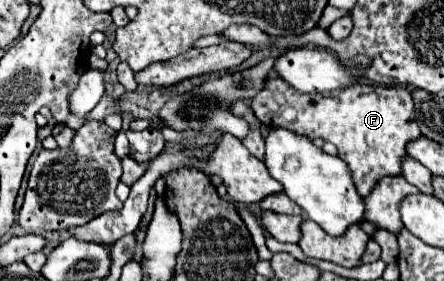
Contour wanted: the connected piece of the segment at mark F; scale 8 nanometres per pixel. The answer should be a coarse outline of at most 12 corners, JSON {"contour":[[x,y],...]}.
{"contour":[[267,79],[255,117],[339,149],[365,197],[421,137],[405,87],[299,93]]}

